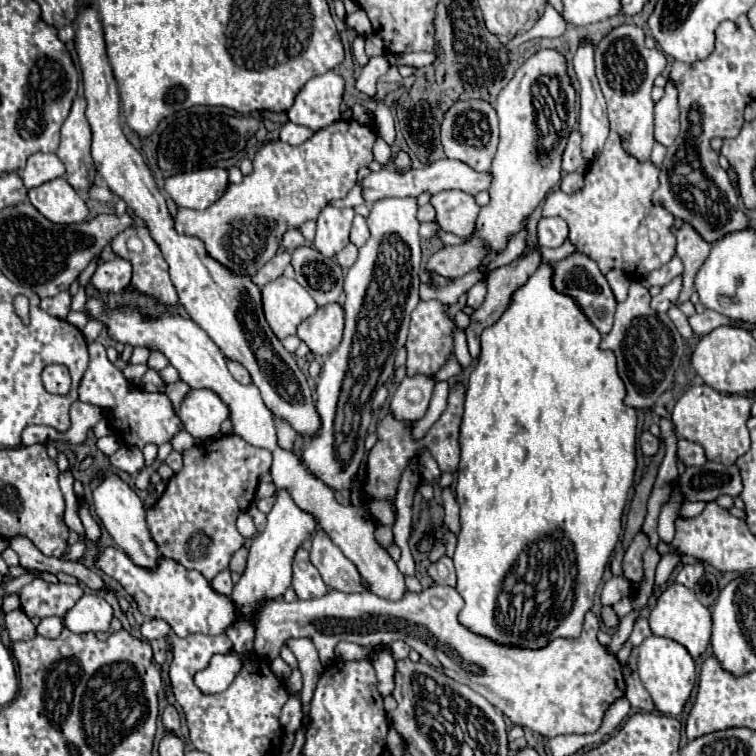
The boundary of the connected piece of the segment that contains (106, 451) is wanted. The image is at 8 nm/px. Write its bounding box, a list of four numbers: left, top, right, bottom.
[96,436,120,456]

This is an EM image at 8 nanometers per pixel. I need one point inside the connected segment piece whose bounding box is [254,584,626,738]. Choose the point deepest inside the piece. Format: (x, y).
(566, 687)

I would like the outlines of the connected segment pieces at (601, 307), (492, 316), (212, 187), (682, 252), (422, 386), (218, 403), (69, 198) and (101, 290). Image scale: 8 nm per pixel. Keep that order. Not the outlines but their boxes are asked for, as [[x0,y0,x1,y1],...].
[[554,252,616,334],[464,252,542,360],[164,168,228,210],[676,222,712,304],[390,376,434,422],[180,390,228,438],[28,178,88,224],[90,258,132,294]]

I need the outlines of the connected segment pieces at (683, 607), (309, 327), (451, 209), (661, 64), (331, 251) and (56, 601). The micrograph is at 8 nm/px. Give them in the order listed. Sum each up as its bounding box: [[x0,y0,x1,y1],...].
[[648,584,712,660],[298,302,344,356],[430,190,480,238],[596,24,666,160],[314,206,354,258],[20,580,84,618]]

